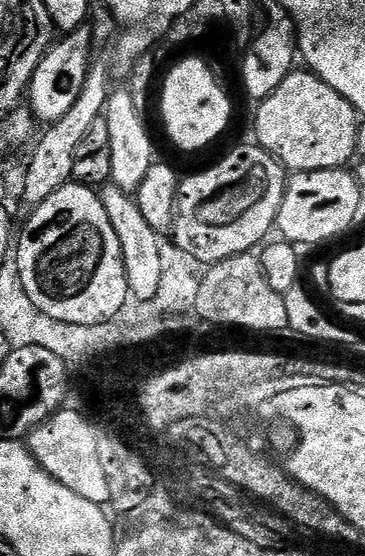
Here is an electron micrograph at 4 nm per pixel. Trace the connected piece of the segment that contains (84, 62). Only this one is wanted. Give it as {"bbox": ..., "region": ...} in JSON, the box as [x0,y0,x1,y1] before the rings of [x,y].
{"bbox":[26,30,90,126],"region":[[[77,30],[61,35],[59,37],[61,40],[49,52],[47,49],[41,55],[32,80],[28,83],[26,100],[30,105],[31,115],[39,123],[41,120],[44,126],[56,124],[64,115],[69,114],[70,108],[74,106],[74,102],[77,102],[79,94],[82,93],[90,65],[86,33],[87,31]]]}

